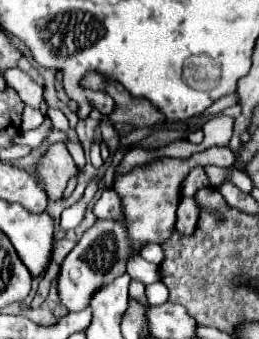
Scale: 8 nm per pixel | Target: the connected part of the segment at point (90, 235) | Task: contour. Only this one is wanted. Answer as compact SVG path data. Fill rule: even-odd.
M211 147L207 151L195 153L189 159L161 159L157 163L151 163L147 167L135 167L123 177L117 177L113 183L113 189L123 199L123 211L125 211L125 227L115 221L99 219L73 247L73 251L65 257L59 277L57 277L57 293L61 303L69 311L81 311L89 305L89 295L97 291L97 285L111 283L117 275L125 273L125 261L129 255L129 247L141 249L143 243L155 241L163 243L175 225L175 211L179 205L179 187L181 179L185 179L187 171L191 171L197 165L217 165L217 167L229 167L235 161L235 155L229 151L229 147Z

